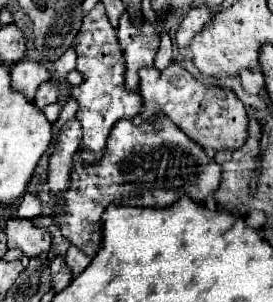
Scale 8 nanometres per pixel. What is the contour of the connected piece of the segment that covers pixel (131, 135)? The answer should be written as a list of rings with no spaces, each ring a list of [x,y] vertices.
[[[161,118],[157,124],[141,126],[133,126],[131,120],[119,120],[107,138],[101,160],[95,160],[91,152],[75,154],[71,184],[65,194],[67,214],[63,216],[61,232],[73,246],[93,258],[101,246],[101,214],[111,202],[163,208],[171,206],[183,194],[191,194],[195,202],[205,202],[219,186],[219,172],[219,164],[207,158],[207,152],[183,136],[171,120]]]

